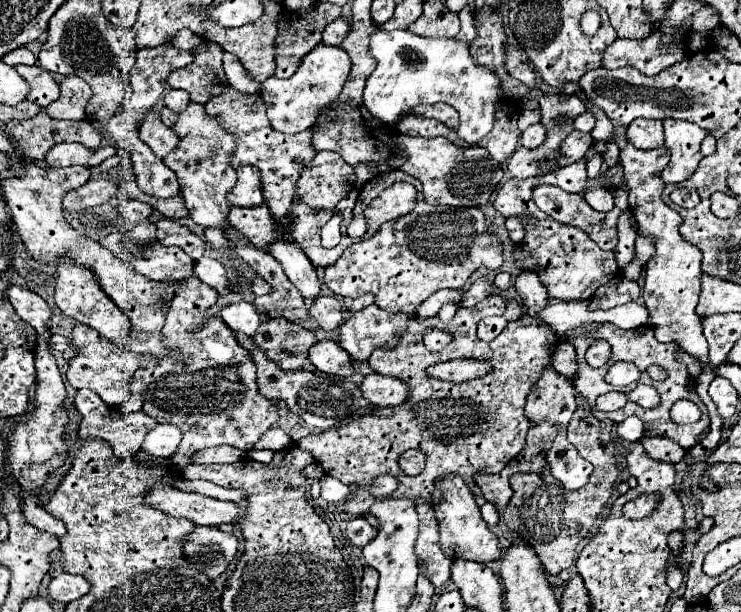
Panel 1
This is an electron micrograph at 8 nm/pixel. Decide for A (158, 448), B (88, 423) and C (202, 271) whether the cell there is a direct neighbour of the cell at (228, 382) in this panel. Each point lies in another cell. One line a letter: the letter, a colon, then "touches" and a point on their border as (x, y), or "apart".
A: touches (181, 434)
B: touches (137, 411)
C: touches (207, 284)

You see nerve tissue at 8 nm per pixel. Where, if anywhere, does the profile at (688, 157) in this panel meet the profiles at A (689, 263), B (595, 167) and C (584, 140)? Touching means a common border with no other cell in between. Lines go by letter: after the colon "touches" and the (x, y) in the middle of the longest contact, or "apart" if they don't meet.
A: touches (665, 165)
B: apart
C: apart

